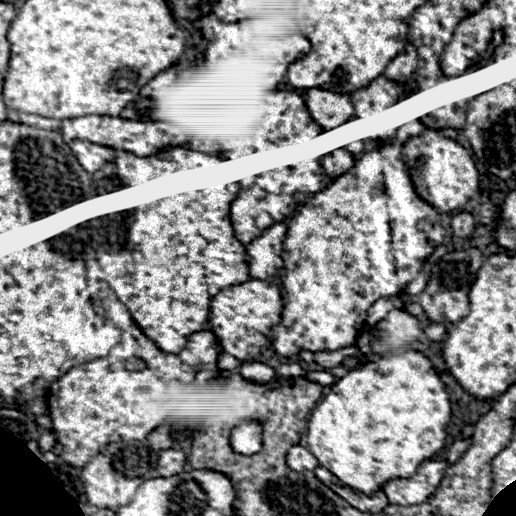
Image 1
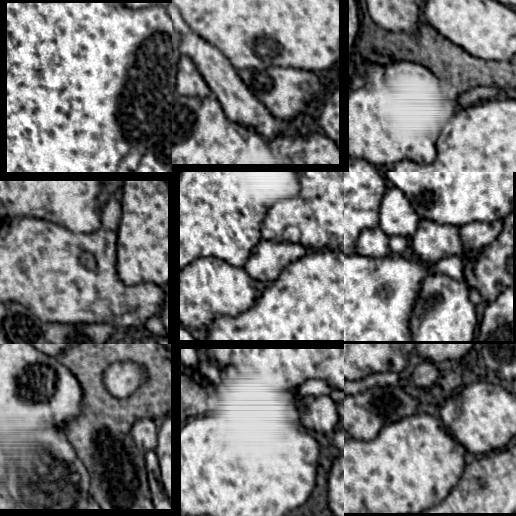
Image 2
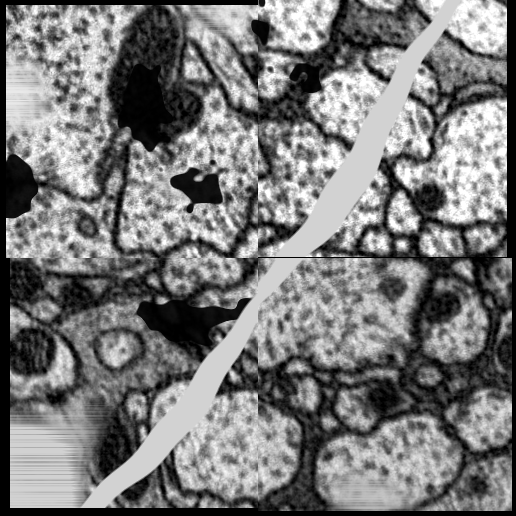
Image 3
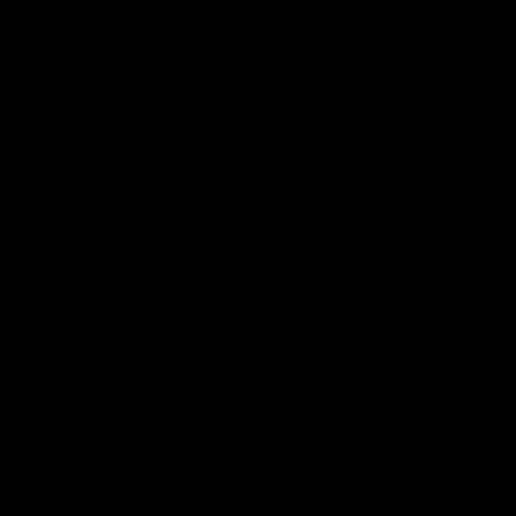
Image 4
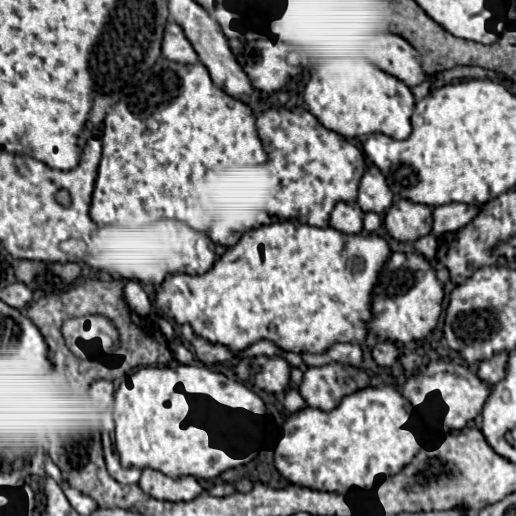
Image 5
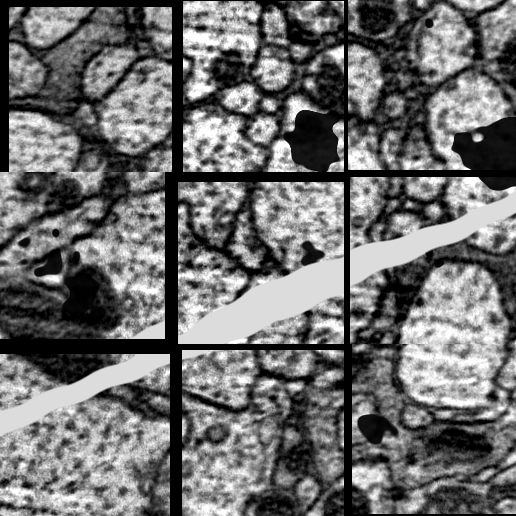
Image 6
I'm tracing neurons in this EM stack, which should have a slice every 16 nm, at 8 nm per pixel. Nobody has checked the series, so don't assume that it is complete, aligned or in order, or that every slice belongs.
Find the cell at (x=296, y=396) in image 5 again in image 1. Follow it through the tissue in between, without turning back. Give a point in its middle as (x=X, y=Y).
(x=436, y=332)

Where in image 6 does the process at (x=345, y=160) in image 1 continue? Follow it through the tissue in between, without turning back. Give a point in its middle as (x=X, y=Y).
(x=262, y=127)

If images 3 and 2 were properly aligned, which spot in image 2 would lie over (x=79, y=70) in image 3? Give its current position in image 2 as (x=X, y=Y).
(x=81, y=96)

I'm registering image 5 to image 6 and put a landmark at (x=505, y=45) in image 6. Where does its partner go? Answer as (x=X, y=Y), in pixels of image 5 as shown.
(x=452, y=460)

